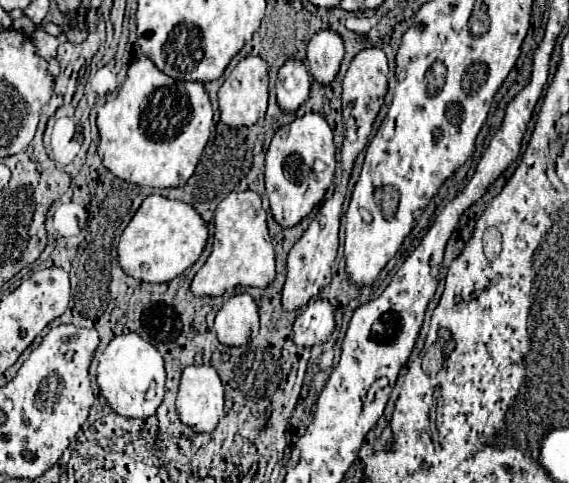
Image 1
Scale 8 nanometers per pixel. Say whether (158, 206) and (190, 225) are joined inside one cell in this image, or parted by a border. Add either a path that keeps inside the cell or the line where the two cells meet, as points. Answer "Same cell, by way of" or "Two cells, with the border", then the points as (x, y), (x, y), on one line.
Same cell, by way of (175, 223)

